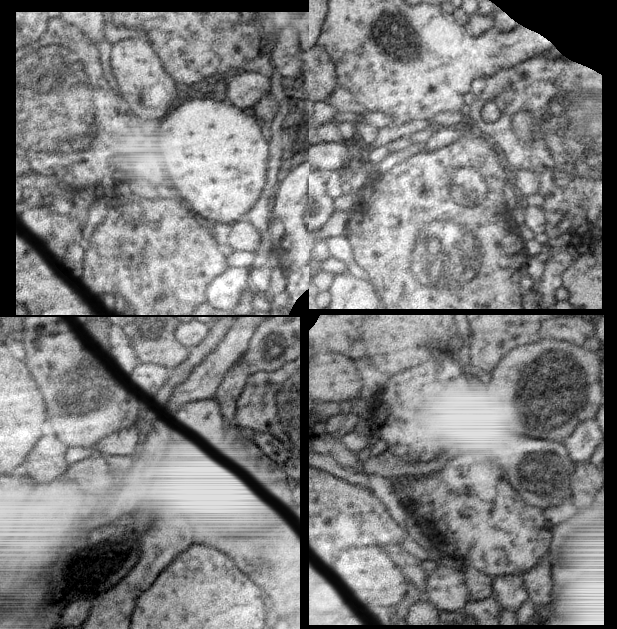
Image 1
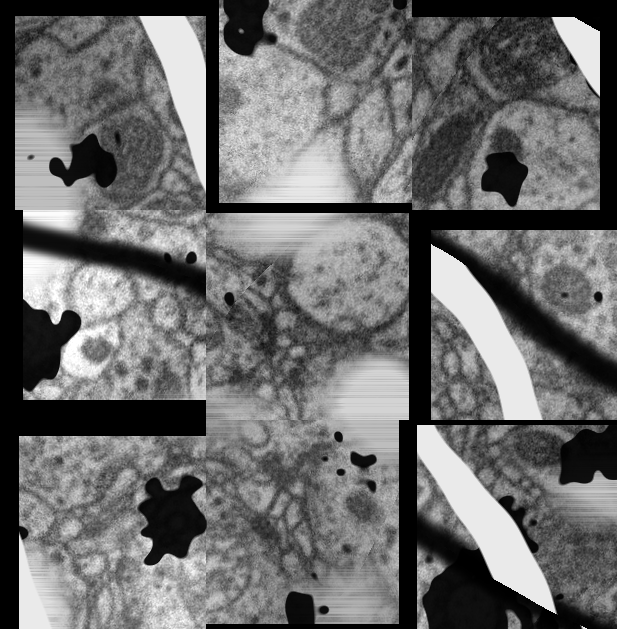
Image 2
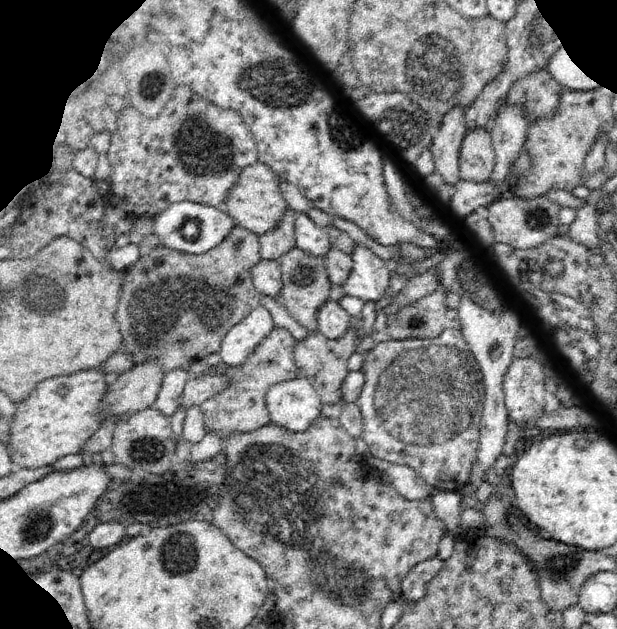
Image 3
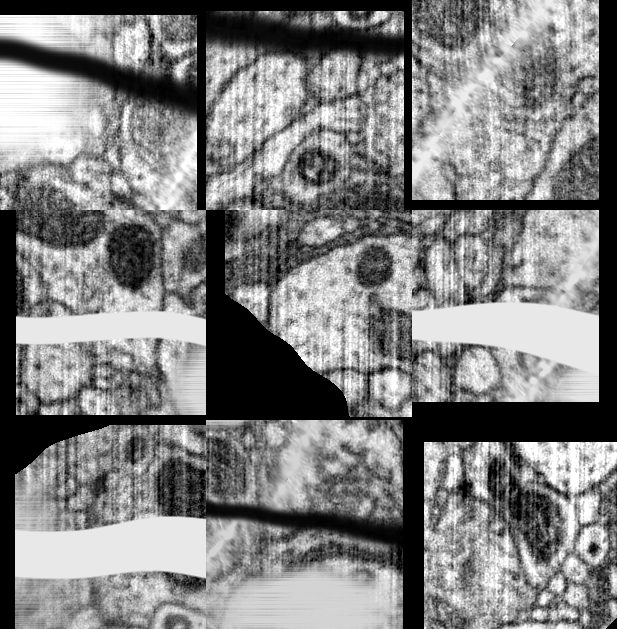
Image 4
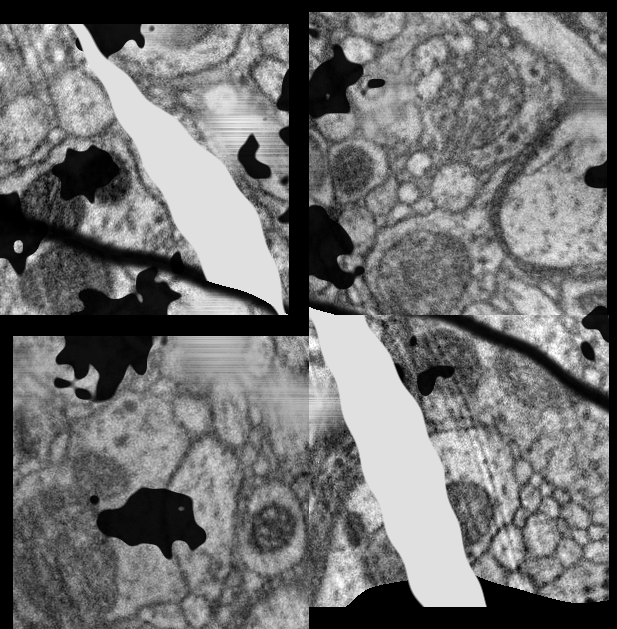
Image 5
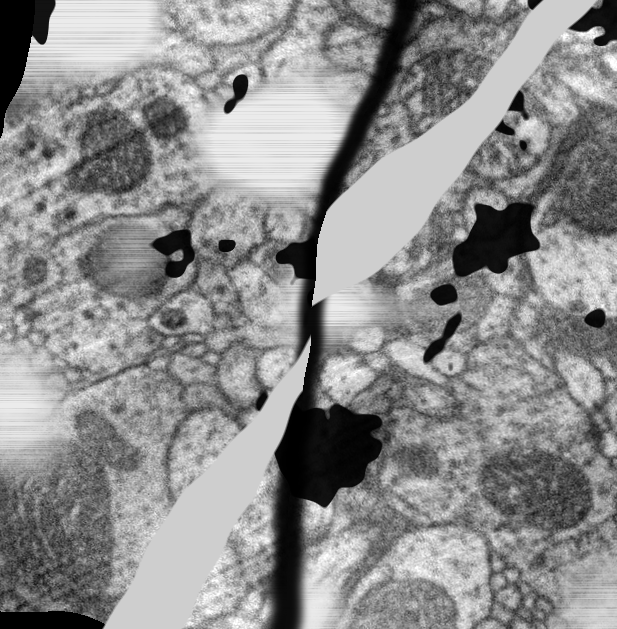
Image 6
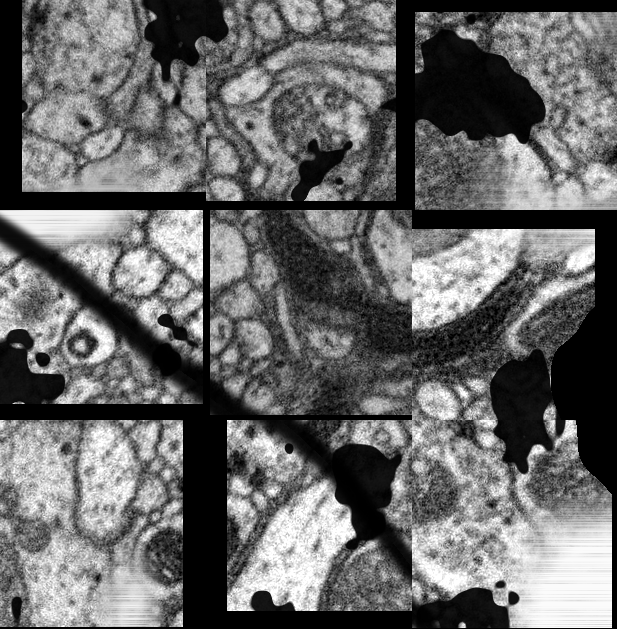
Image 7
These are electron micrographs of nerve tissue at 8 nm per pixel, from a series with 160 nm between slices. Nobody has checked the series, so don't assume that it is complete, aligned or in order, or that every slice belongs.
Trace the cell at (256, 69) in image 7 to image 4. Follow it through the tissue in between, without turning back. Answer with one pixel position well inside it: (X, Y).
(477, 370)

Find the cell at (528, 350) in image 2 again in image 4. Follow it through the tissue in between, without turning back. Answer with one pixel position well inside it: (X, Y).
(438, 192)

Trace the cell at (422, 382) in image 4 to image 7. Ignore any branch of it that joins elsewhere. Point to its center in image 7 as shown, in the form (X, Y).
(223, 159)

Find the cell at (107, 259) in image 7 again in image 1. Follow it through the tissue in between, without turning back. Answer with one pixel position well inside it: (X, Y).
(370, 576)

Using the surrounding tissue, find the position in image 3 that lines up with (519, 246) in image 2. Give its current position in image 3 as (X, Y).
(418, 570)

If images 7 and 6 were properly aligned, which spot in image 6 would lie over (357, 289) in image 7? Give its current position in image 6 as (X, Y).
(497, 281)

